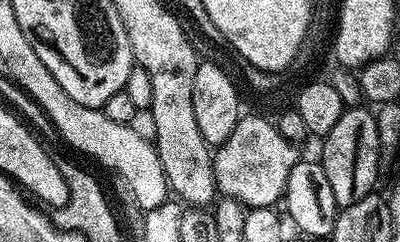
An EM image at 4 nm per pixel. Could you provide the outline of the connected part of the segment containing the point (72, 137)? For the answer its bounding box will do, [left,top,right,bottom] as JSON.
[43,102,169,213]

